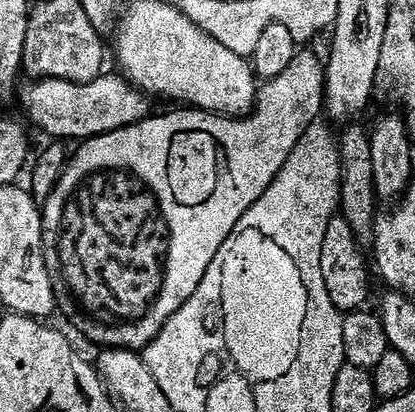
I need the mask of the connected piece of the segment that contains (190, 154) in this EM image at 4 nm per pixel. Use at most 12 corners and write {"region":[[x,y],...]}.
{"region":[[302,49],[244,116],[82,141],[43,204],[65,314],[144,351],[322,117]]}

